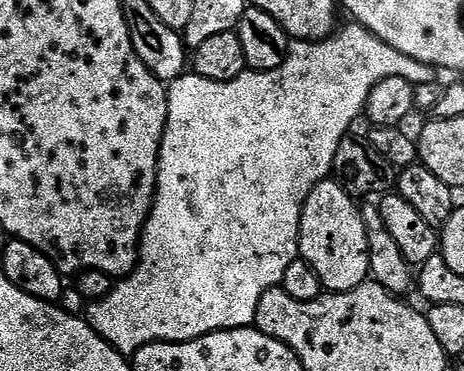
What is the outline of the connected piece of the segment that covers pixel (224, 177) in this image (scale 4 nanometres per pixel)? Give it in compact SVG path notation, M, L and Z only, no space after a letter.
M349 22L349 25L338 27L333 35L328 36L326 40L293 40L289 45L289 57L283 62L283 66L279 66L270 72L254 72L247 70L243 74L239 74L239 78L235 78L231 82L211 82L207 78L198 76L196 74L186 74L177 80L168 81L167 91L169 93L169 101L167 102L167 122L165 123L165 133L163 134L163 142L159 150L159 166L157 167L157 193L153 199L153 209L149 211L149 217L145 223L145 229L141 231L141 246L137 254L137 264L134 266L132 272L128 276L118 279L113 285L111 294L107 294L101 300L92 301L88 305L89 313L87 319L92 328L103 337L115 350L126 354L132 354L140 350L143 346L148 344L178 344L179 342L187 342L194 340L200 336L206 336L212 332L222 332L228 328L247 328L250 327L257 319L257 311L259 310L259 298L263 298L263 294L267 294L267 290L281 286L284 282L284 275L287 273L287 268L293 262L299 259L301 251L301 219L303 218L303 206L307 202L307 198L311 194L311 190L319 182L330 179L333 163L335 162L335 150L339 150L339 142L343 142L345 136L350 135L353 123L357 119L362 119L363 113L366 111L366 104L371 90L375 90L375 86L383 78L407 78L414 86L418 84L426 84L427 82L438 82L439 72L432 64L424 64L415 58L411 58L407 54L403 54L399 50L392 48L387 42L383 42L377 37L374 32L368 32L361 24L356 22Z

